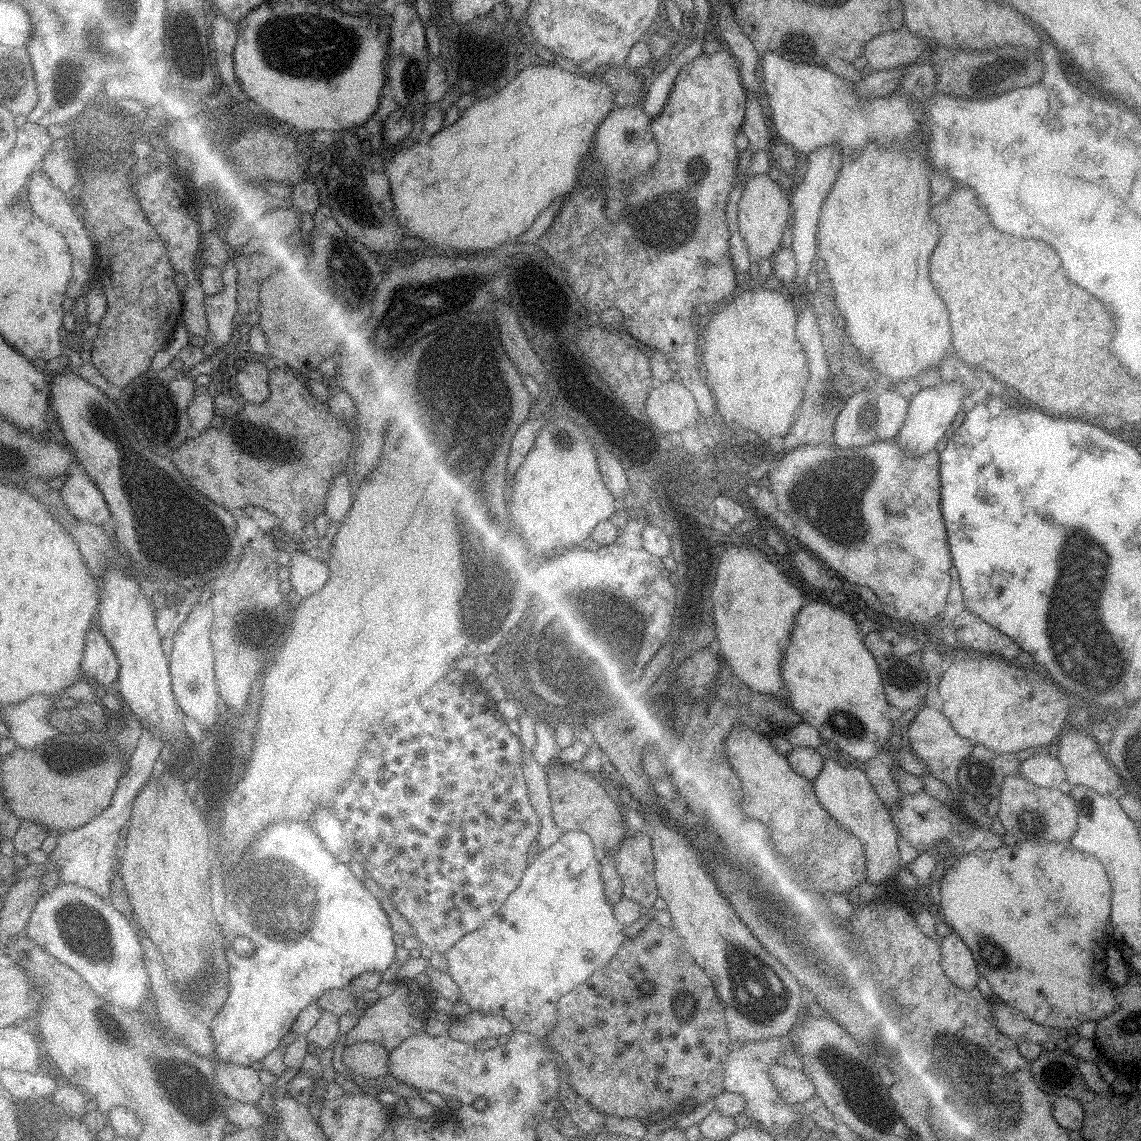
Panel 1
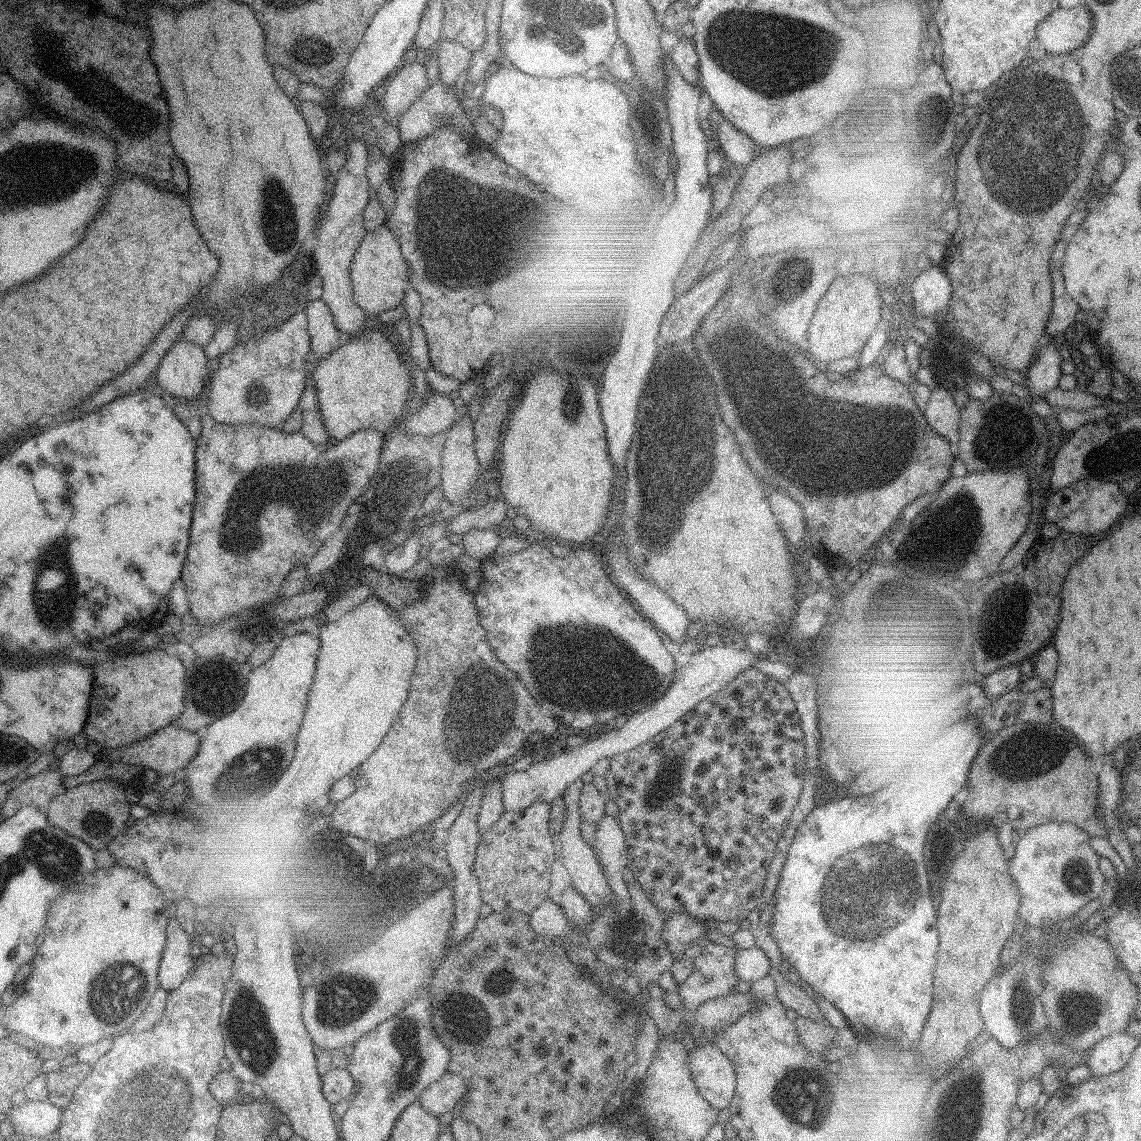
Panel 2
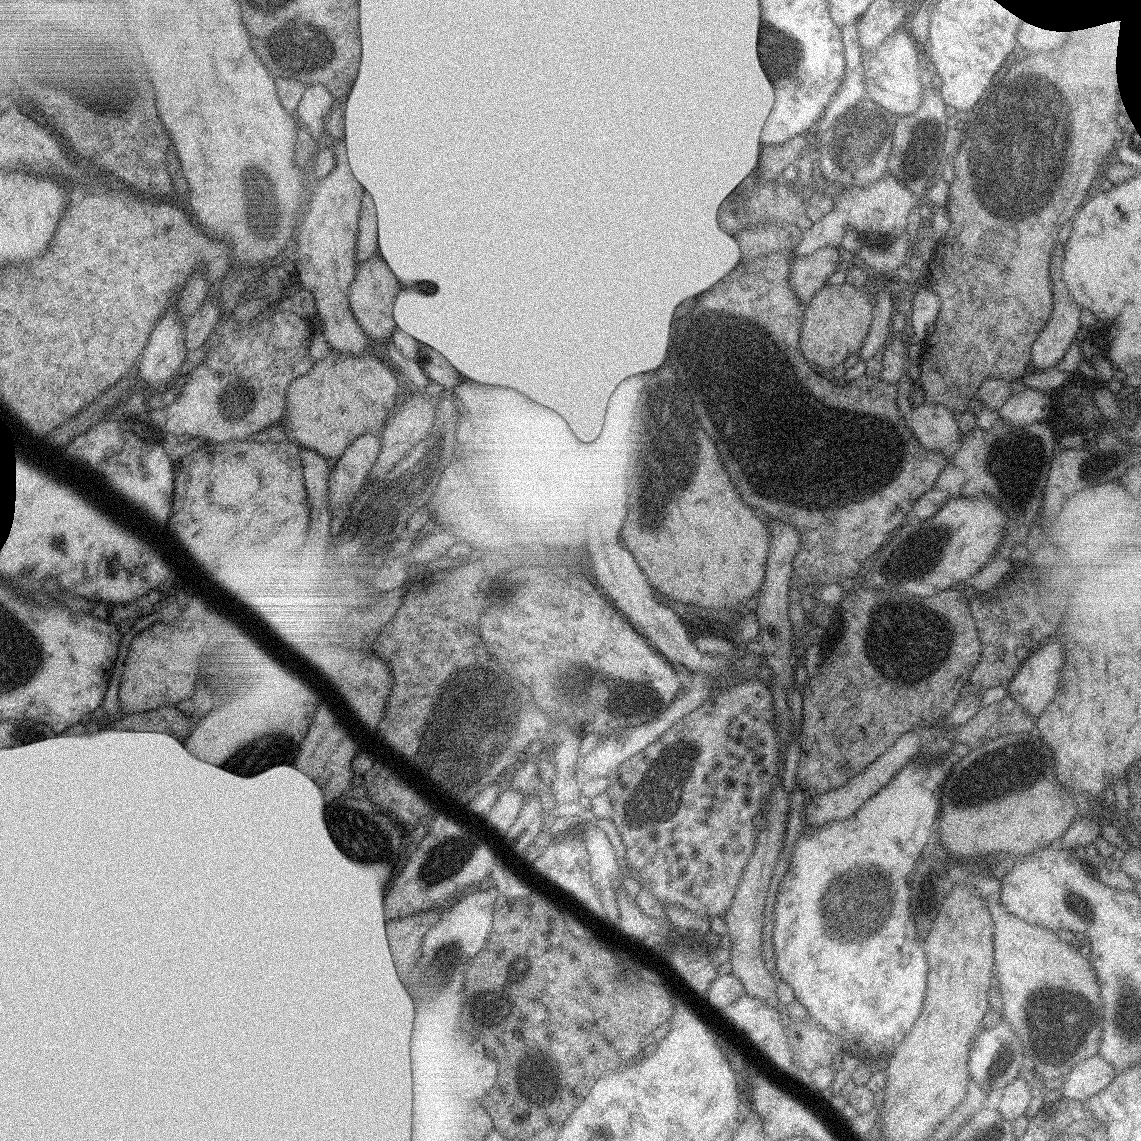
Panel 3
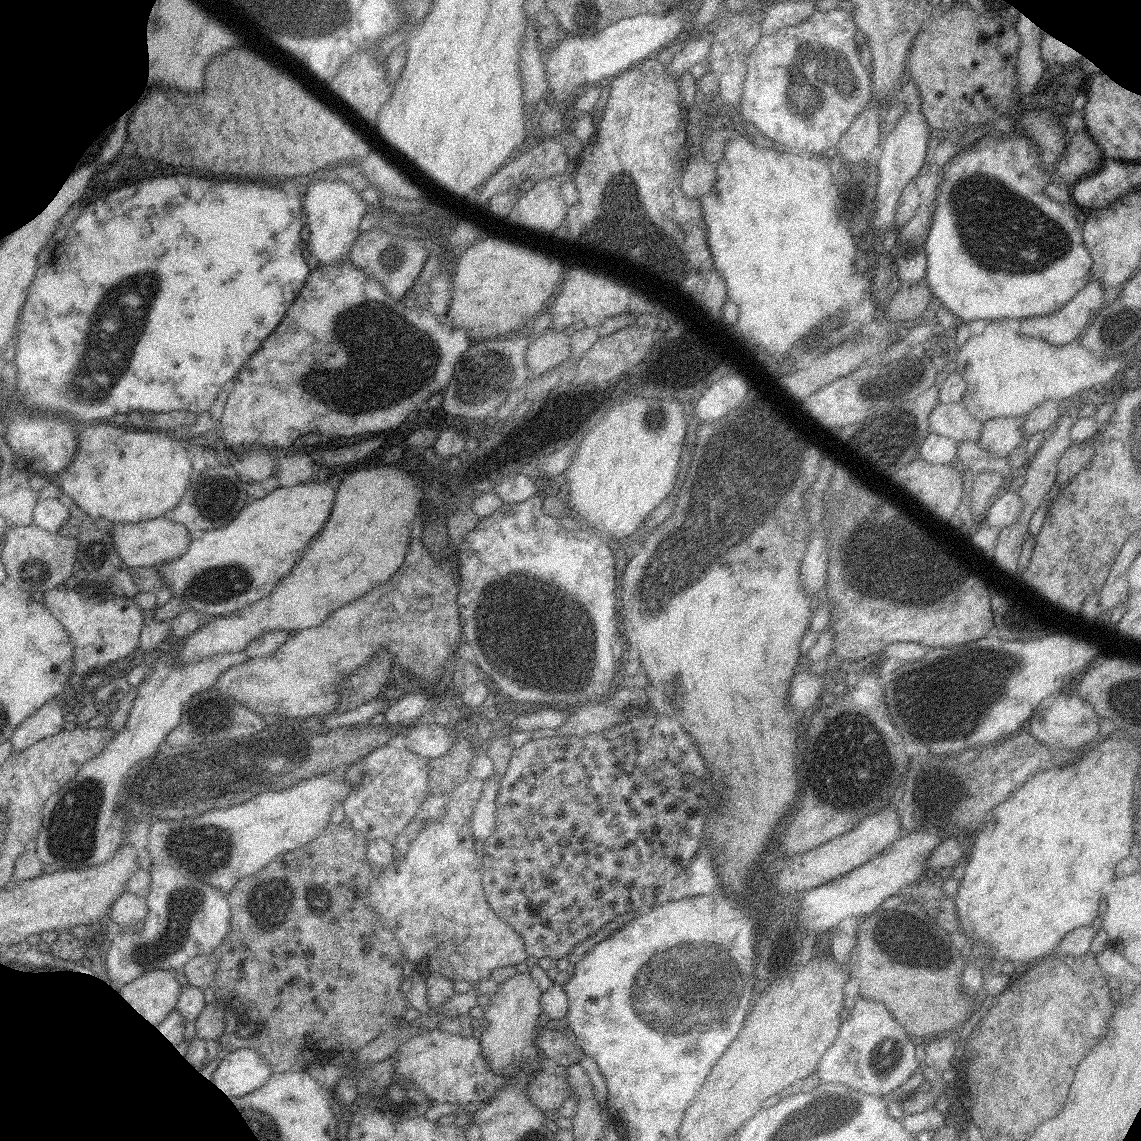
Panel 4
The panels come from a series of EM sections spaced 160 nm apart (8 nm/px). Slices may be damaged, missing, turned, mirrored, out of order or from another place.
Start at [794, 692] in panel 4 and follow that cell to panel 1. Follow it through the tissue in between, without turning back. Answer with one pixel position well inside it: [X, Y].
[309, 575]

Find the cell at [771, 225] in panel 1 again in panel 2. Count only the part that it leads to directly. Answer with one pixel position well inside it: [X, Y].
[379, 275]

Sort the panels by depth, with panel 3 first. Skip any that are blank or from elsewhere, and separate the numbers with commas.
3, 2, 4, 1

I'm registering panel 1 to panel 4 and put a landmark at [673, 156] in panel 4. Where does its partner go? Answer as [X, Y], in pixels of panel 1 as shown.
[665, 123]

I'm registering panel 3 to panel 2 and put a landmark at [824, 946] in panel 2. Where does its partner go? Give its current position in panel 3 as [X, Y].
[810, 962]

